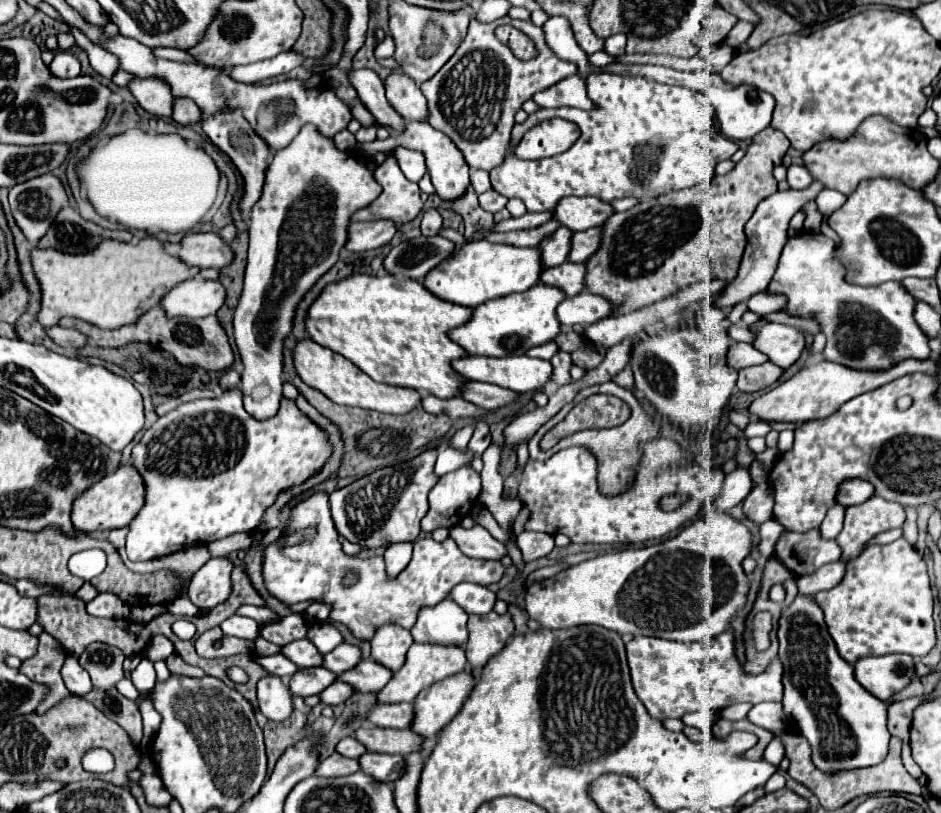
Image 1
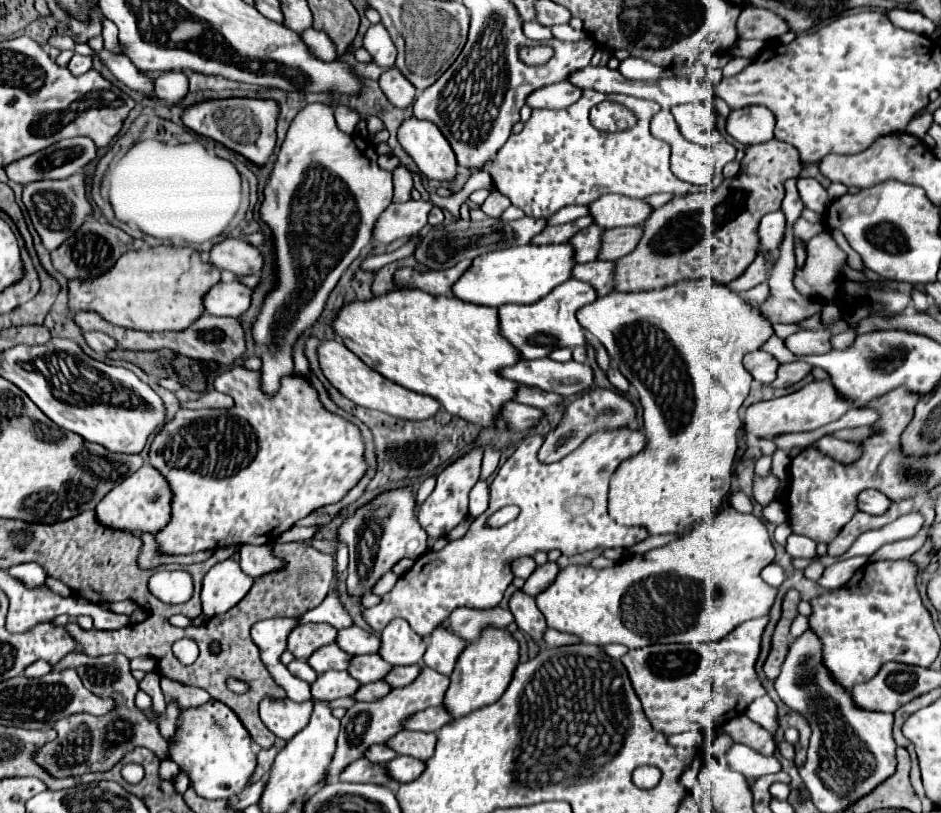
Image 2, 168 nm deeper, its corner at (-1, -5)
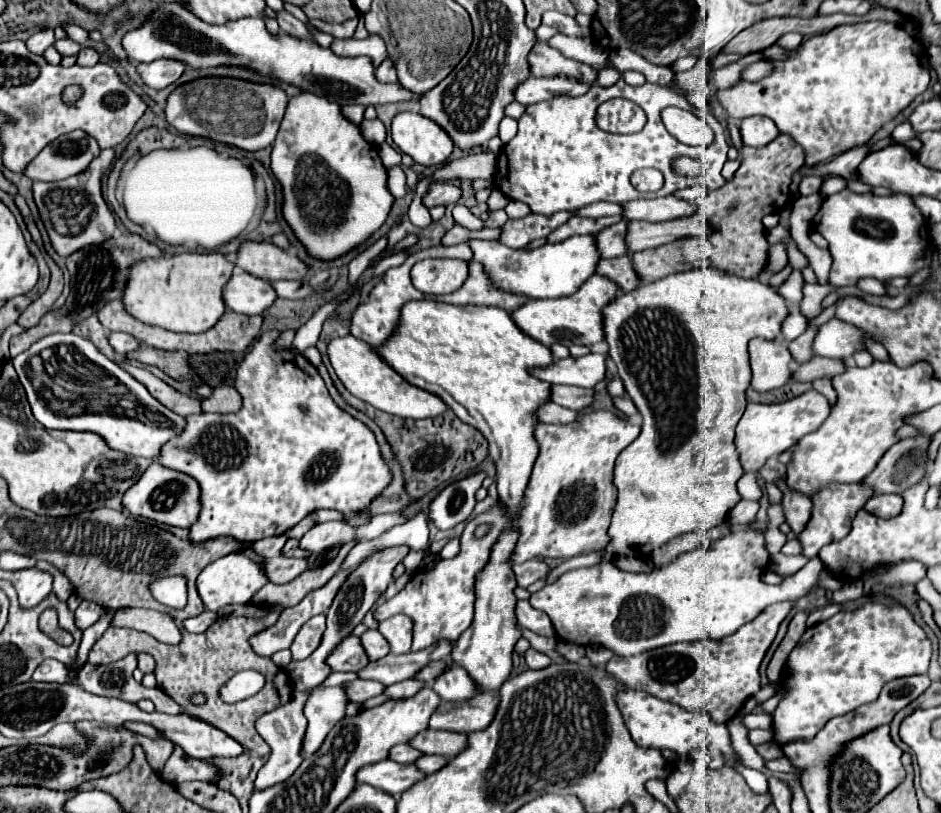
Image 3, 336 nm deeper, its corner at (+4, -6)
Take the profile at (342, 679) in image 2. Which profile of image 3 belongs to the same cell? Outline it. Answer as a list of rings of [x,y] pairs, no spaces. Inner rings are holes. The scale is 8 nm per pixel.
[[[357,679],[357,681],[347,683],[347,695],[355,703],[365,703],[367,699],[371,699],[375,695],[381,695],[383,691],[385,691],[385,685],[383,683],[377,683],[377,681]]]

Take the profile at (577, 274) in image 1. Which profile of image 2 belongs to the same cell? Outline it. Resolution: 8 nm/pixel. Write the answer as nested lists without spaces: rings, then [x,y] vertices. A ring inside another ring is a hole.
[[[594,260],[594,262],[586,262],[586,264],[574,264],[572,278],[590,282],[590,286],[594,286],[596,294],[604,296],[604,294],[612,292],[612,288],[614,288],[612,274],[614,274],[614,262]]]

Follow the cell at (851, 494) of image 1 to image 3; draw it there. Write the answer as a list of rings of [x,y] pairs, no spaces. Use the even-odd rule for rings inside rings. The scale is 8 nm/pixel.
[[[875,495],[865,503],[865,509],[881,519],[891,519],[901,513],[903,497],[901,495]]]

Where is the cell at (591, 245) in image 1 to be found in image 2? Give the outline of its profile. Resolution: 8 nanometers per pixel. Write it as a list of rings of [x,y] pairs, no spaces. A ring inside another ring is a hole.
[[[638,226],[628,228],[610,228],[602,232],[602,250],[598,252],[598,260],[618,260],[624,254],[632,252],[642,230]]]

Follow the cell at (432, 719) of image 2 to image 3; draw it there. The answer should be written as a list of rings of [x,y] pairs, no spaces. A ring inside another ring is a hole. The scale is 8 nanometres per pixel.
[[[479,693],[469,701],[447,703],[443,701],[437,711],[431,715],[431,729],[445,729],[455,733],[473,733],[483,731],[493,721],[497,713],[497,695],[495,693]]]

